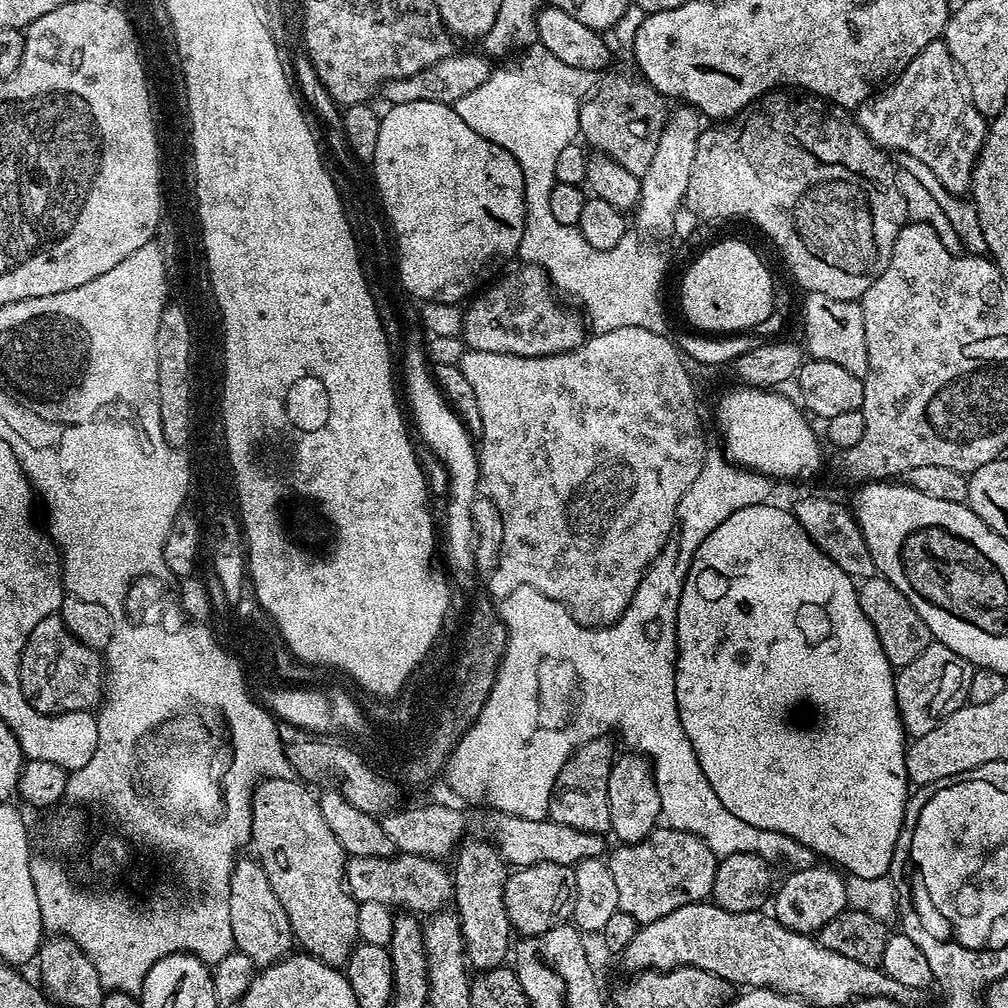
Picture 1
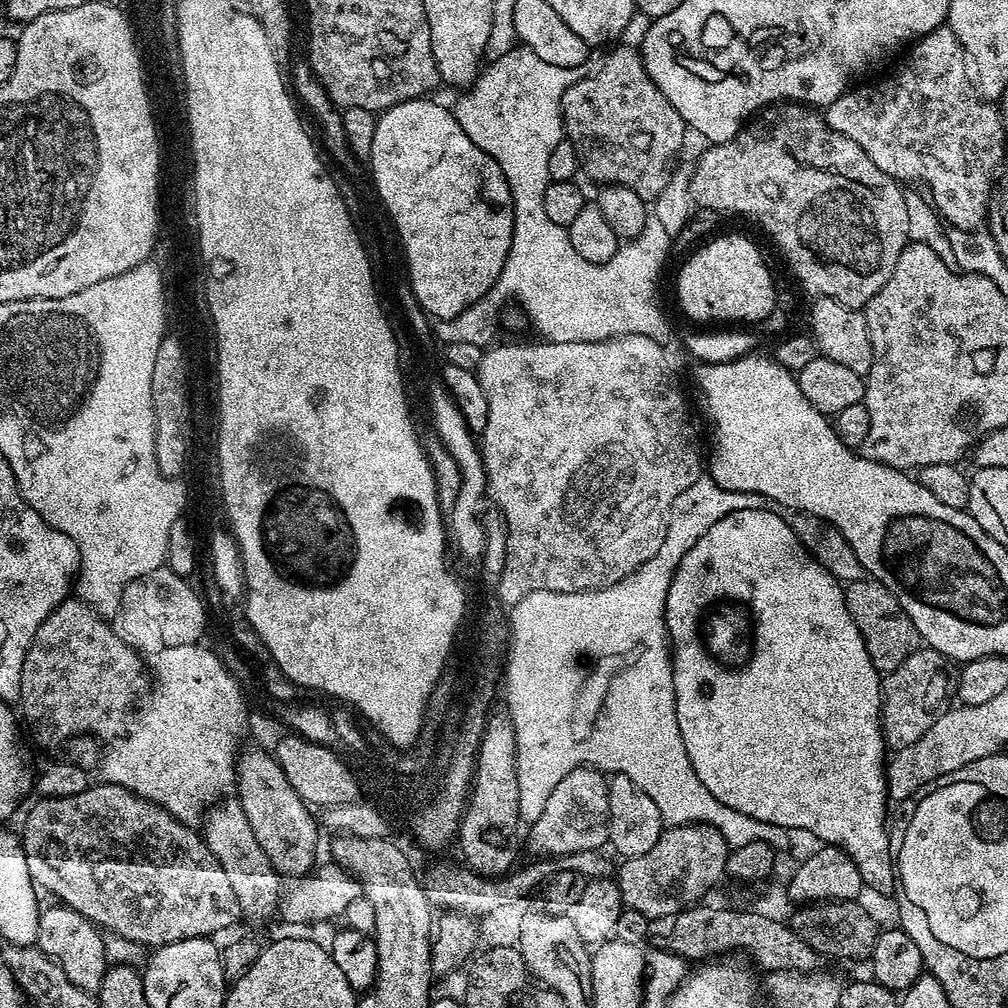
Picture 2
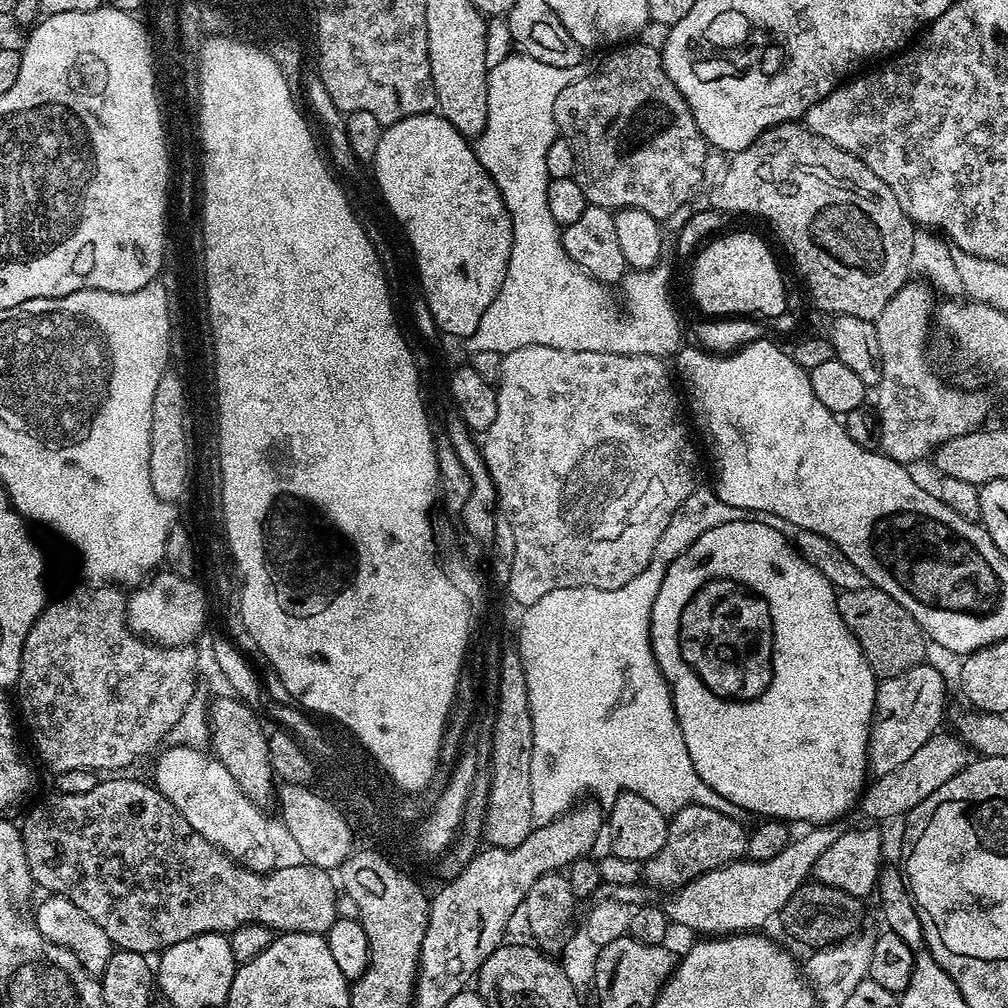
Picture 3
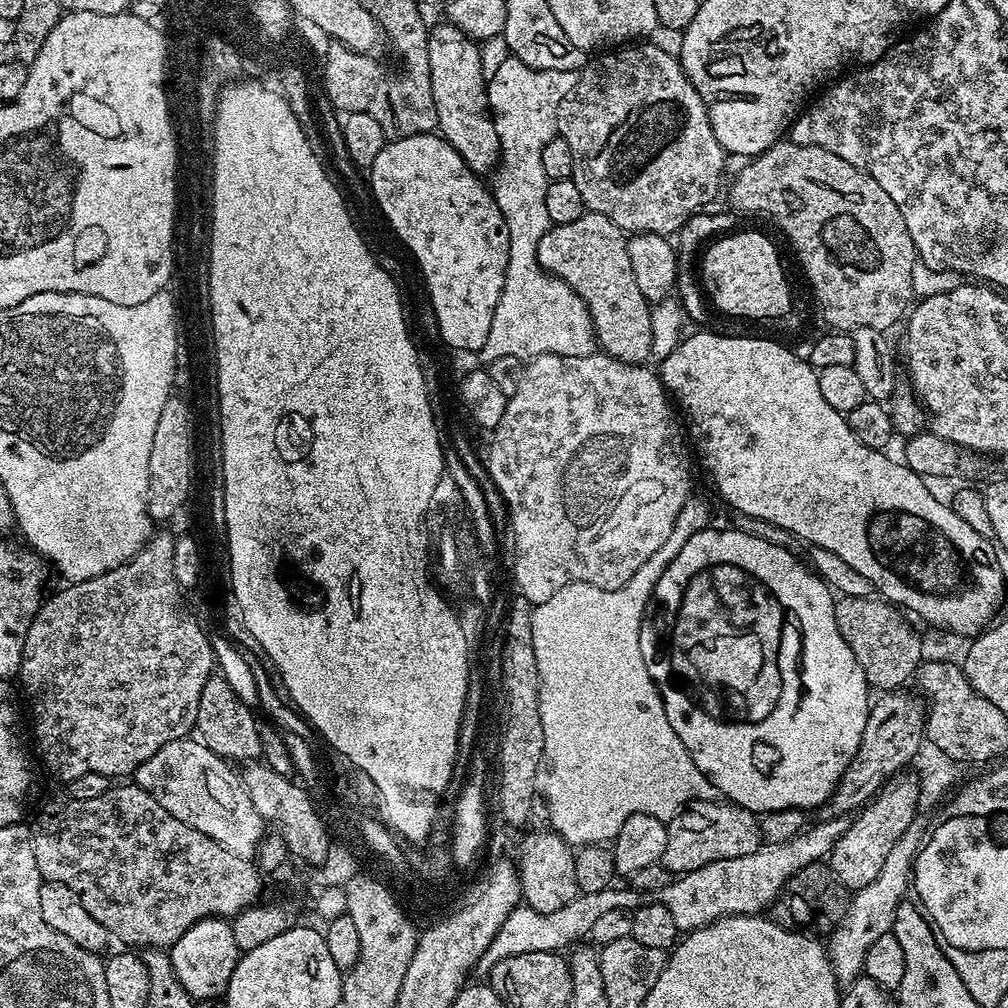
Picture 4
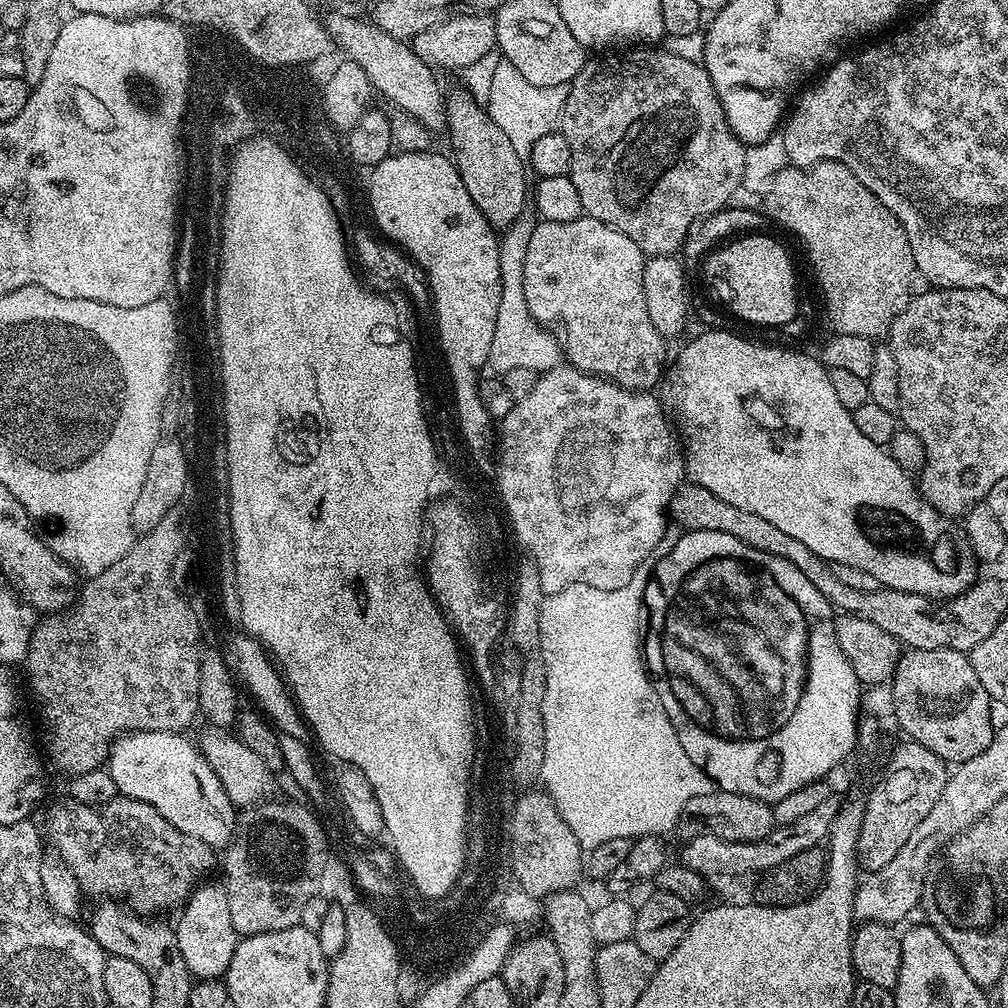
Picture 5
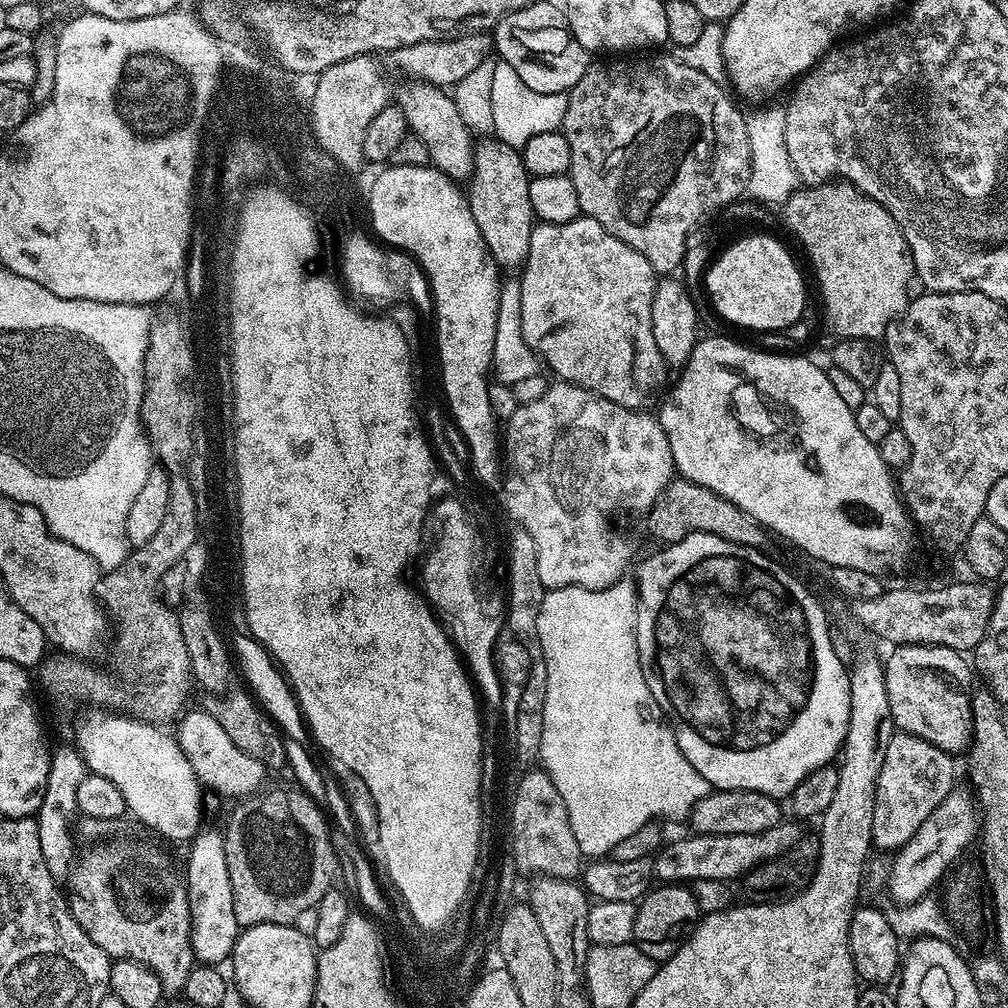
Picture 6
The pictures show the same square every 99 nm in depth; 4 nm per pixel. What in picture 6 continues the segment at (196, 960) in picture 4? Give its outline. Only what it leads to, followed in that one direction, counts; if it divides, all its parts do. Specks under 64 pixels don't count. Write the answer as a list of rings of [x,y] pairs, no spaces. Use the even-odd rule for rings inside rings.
[[[201,827],[200,831],[190,841],[192,849],[188,852],[188,872],[186,883],[188,885],[188,901],[192,915],[192,955],[199,963],[219,965],[219,960],[227,961],[232,955],[236,945],[236,937],[242,929],[240,923],[234,918],[234,894],[230,886],[230,870],[226,866],[226,850],[221,829]]]

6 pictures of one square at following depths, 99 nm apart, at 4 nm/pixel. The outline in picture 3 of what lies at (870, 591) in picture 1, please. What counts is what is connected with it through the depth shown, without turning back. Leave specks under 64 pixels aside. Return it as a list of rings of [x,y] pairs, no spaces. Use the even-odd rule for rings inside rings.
[[[871,586],[862,590],[846,590],[837,595],[836,605],[838,614],[842,614],[842,622],[846,622],[858,646],[862,646],[862,654],[866,654],[866,662],[870,662],[877,677],[897,676],[916,664],[925,663],[926,637],[923,630],[906,609],[890,598],[890,594]]]

